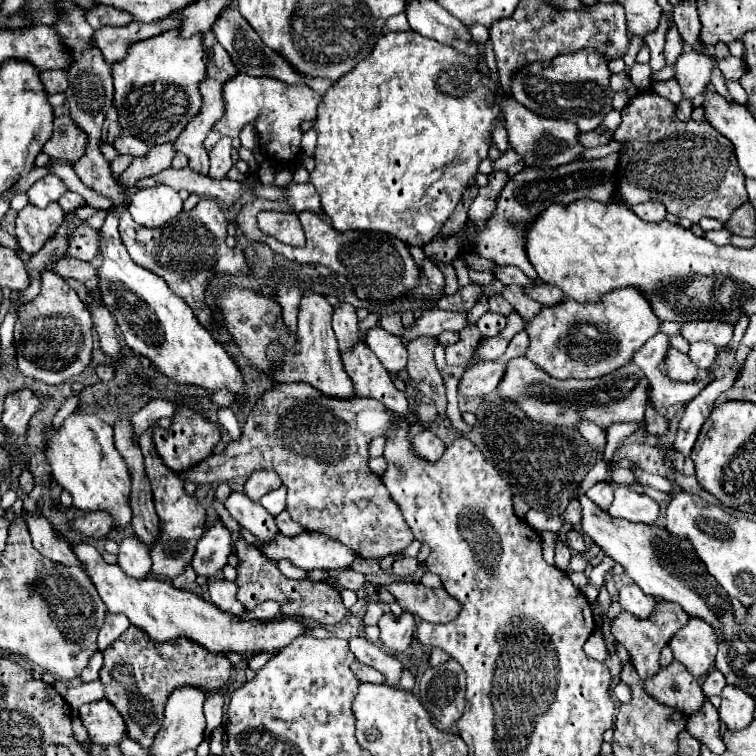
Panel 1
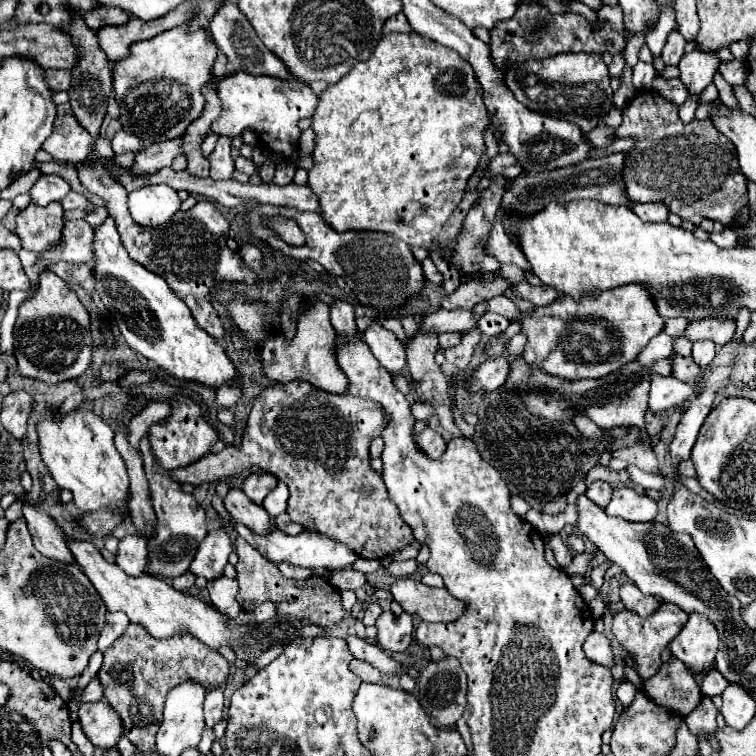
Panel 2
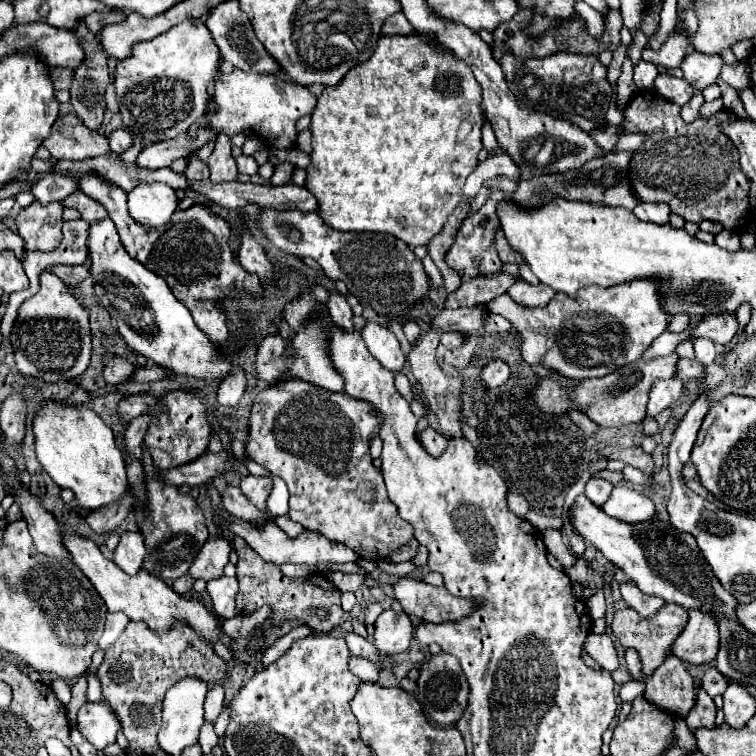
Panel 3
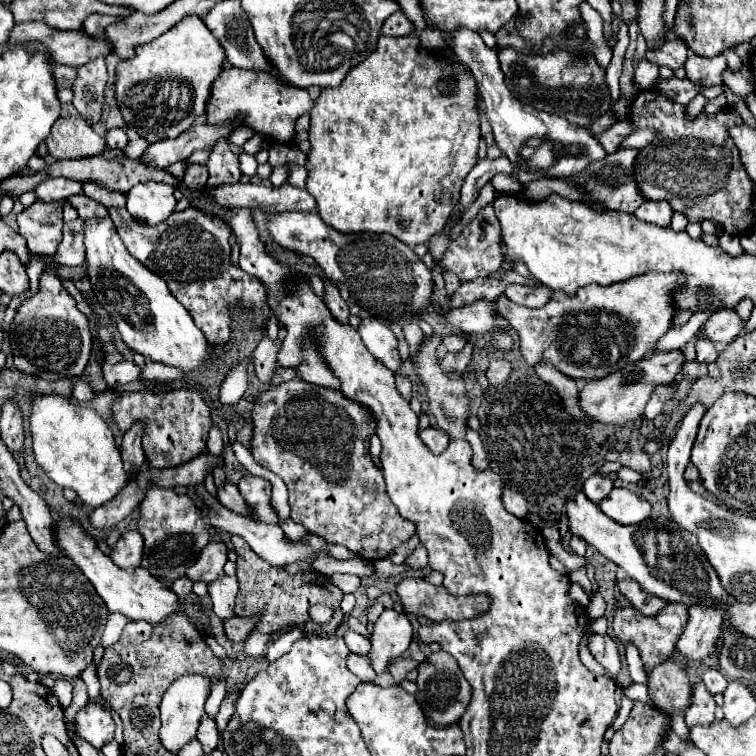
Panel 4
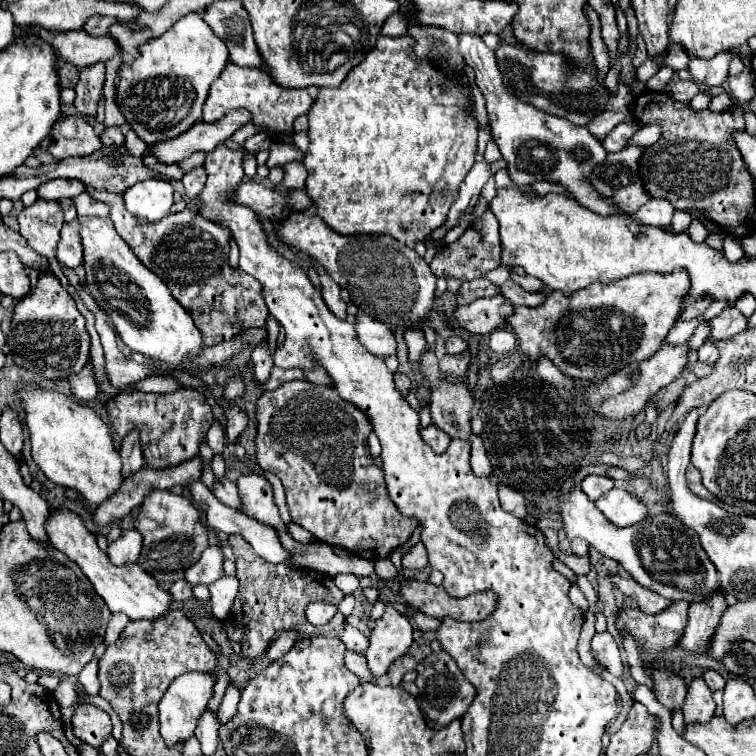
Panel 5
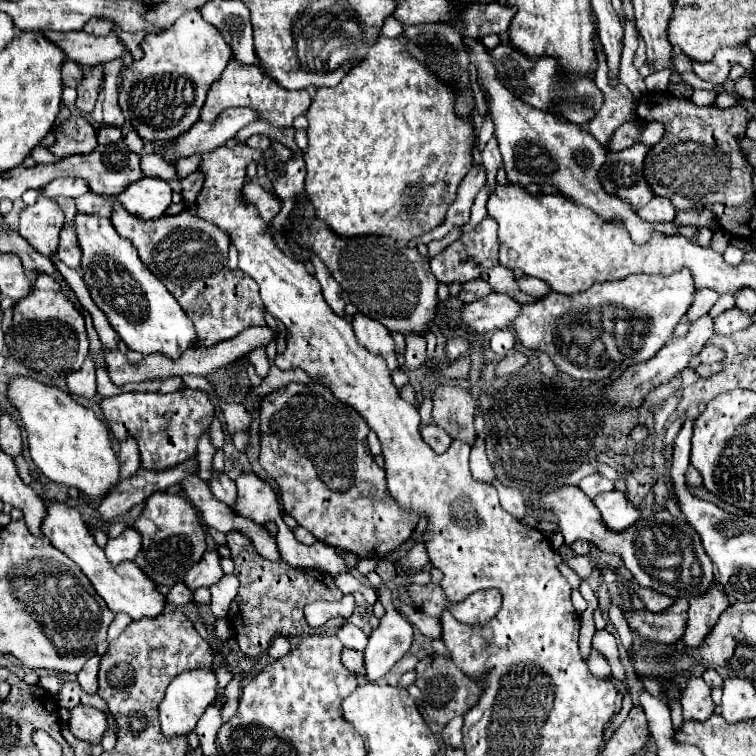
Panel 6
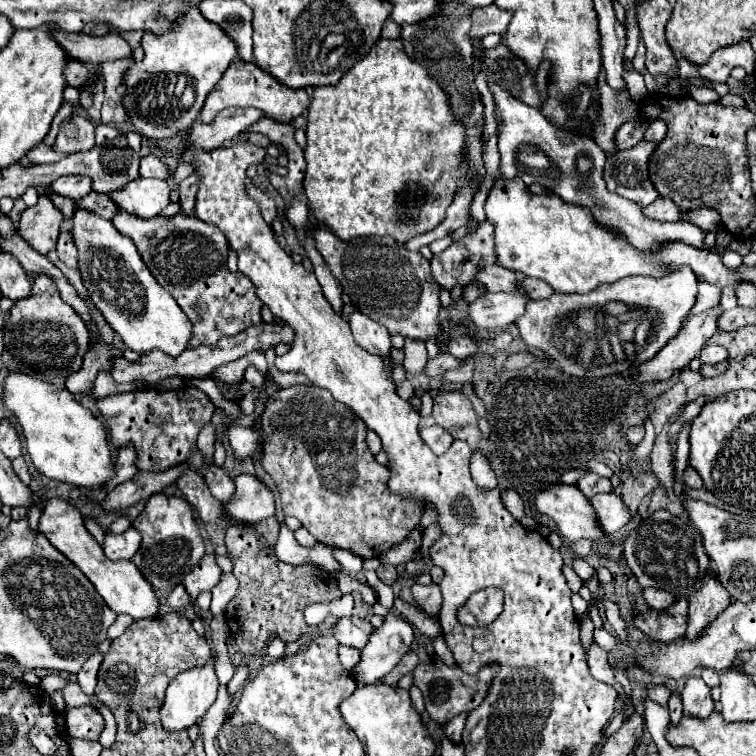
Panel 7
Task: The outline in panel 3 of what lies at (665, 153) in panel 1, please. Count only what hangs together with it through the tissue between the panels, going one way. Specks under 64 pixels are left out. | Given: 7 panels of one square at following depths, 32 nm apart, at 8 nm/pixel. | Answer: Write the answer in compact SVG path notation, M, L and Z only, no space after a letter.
M642 90L634 96L634 100L628 104L624 112L624 130L626 132L646 132L648 140L634 152L632 156L632 168L630 168L630 180L636 188L636 196L640 196L642 202L666 202L674 214L680 214L688 222L700 224L702 220L718 222L726 230L736 232L738 228L744 228L750 220L750 180L744 176L742 168L738 166L738 152L732 140L722 132L720 124L736 116L734 112L718 112L716 116L698 118L694 122L684 122L680 116L680 106L666 100L654 90Z

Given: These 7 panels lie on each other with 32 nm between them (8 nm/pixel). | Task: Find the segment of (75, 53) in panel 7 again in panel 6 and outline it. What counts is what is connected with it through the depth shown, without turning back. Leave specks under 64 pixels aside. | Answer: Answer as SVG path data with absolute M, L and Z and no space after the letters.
M44 32L64 54L68 60L78 62L80 66L98 66L108 60L122 58L128 48L124 42L110 32L108 36L92 36L86 32Z

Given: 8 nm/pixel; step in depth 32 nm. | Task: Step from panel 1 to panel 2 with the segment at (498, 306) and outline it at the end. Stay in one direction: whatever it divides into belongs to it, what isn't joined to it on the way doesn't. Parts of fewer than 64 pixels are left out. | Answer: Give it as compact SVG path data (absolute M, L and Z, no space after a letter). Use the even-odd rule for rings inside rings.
M638 282L604 292L596 288L592 292L588 290L578 302L560 294L552 304L534 308L528 314L522 314L520 308L502 294L488 302L488 310L508 320L518 318L522 334L528 338L522 358L528 364L566 380L600 378L616 372L616 368L634 362L644 346L664 330L664 318L658 314L650 288ZM548 346L552 346L550 352Z

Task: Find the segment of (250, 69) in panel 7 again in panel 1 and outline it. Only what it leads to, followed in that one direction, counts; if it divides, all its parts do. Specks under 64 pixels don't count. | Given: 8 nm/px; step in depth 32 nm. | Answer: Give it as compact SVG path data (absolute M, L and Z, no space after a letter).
M240 72L232 80L226 80L222 84L222 100L224 100L224 116L214 124L216 132L233 139L239 136L243 126L254 124L260 134L260 148L268 156L274 156L282 162L296 162L302 156L300 122L316 118L316 108L322 96L316 94L306 84L290 86L276 78L248 76Z

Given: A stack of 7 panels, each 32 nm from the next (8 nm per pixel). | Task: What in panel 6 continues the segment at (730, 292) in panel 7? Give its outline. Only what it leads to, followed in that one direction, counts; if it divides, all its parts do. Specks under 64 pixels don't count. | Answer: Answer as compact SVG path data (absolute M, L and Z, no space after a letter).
M722 294L710 312L716 316L716 314L720 314L720 312L728 310L728 308L734 308L734 306L736 306L736 298L734 298L734 296L730 296L730 294Z

